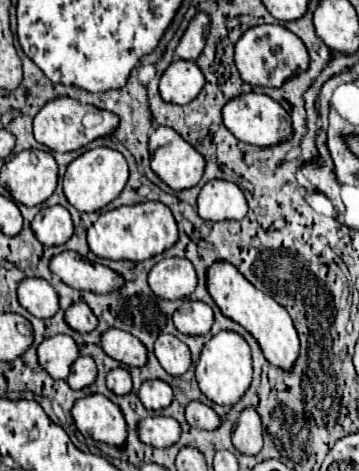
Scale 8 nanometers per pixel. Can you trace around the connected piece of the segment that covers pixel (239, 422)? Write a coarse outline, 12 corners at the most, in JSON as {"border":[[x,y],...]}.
{"border":[[256,409],[238,413],[234,447],[244,455],[262,449],[262,425]]}

